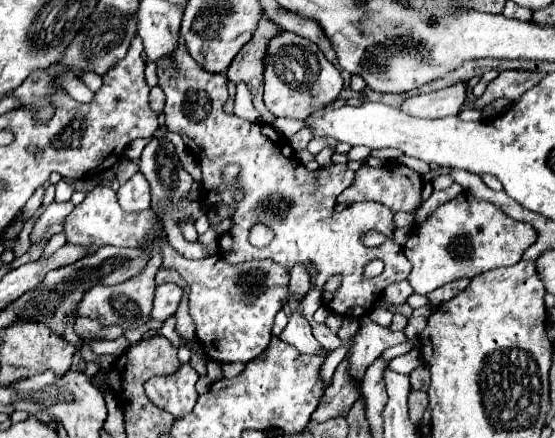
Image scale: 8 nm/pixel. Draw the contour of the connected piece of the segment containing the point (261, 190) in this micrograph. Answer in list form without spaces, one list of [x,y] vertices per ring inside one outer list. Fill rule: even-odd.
[[[183,42],[177,44],[175,52],[171,54],[171,58],[161,58],[157,60],[157,86],[165,92],[165,124],[171,132],[177,132],[183,136],[187,148],[191,150],[191,154],[195,154],[195,160],[199,162],[201,170],[203,170],[203,186],[207,188],[217,188],[217,202],[219,204],[235,204],[235,214],[233,214],[233,222],[235,226],[229,230],[229,236],[233,240],[229,254],[225,254],[225,258],[229,262],[241,262],[241,260],[255,260],[255,258],[271,258],[279,264],[283,264],[287,270],[291,270],[291,266],[295,262],[303,262],[307,264],[309,260],[317,264],[317,278],[315,284],[323,290],[323,286],[327,284],[327,280],[331,276],[341,276],[341,286],[335,292],[323,292],[323,302],[327,304],[327,308],[335,314],[347,316],[347,318],[359,318],[369,314],[387,284],[395,282],[395,280],[403,280],[409,276],[411,272],[411,264],[403,254],[403,248],[399,244],[393,242],[393,214],[387,206],[383,204],[375,204],[375,202],[357,202],[353,206],[349,206],[347,210],[343,210],[343,214],[333,214],[329,210],[329,194],[335,192],[335,178],[353,178],[353,170],[349,170],[345,164],[333,164],[329,168],[319,168],[315,172],[307,172],[301,162],[297,166],[297,160],[293,156],[293,150],[289,146],[289,142],[283,138],[283,134],[277,134],[277,130],[271,124],[253,124],[249,120],[243,120],[235,114],[227,114],[223,110],[227,98],[229,98],[229,90],[227,90],[227,78],[223,74],[213,74],[203,70],[189,54],[187,46]],[[229,164],[237,164],[239,176],[235,180],[235,186],[243,188],[245,196],[241,202],[233,200],[233,184],[225,184],[223,180],[223,170]],[[255,222],[265,222],[273,228],[275,238],[269,246],[265,248],[255,248],[249,244],[247,236],[249,236],[249,228]],[[375,230],[387,236],[387,242],[383,242],[377,248],[369,248],[363,244],[363,236],[365,232]],[[371,260],[383,260],[385,262],[385,270],[375,276],[375,278],[365,278],[363,268],[371,262]]]

